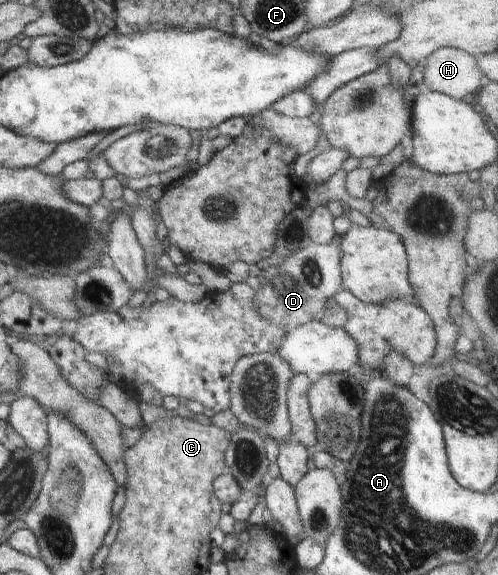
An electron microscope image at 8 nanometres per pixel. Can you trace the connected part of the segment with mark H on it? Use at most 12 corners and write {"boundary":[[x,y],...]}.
{"boundary":[[450,46],[424,63],[423,88],[469,99],[482,75],[477,57]]}

